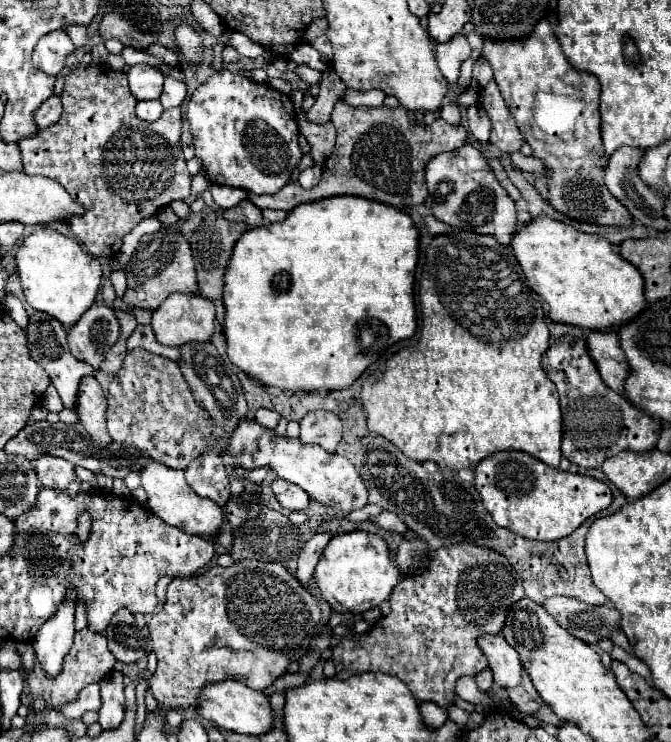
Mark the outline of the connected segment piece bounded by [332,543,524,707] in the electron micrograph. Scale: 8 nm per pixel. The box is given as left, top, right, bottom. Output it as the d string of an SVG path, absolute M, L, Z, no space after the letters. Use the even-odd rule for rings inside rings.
M450 545L434 553L428 571L416 579L402 579L390 595L390 615L380 619L372 631L356 639L342 639L334 651L332 661L336 665L336 677L348 679L360 673L386 673L394 675L408 685L416 701L434 701L440 707L448 707L454 697L454 683L462 675L478 675L488 667L488 659L478 649L476 639L484 633L498 633L504 625L508 609L524 597L522 581L506 561L492 549L478 545Z

